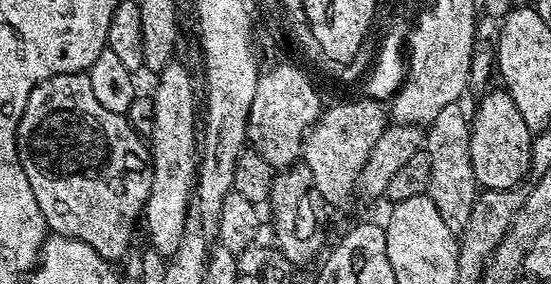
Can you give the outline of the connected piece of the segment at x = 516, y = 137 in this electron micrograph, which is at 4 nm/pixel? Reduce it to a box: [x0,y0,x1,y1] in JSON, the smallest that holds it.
[468,88,534,191]

